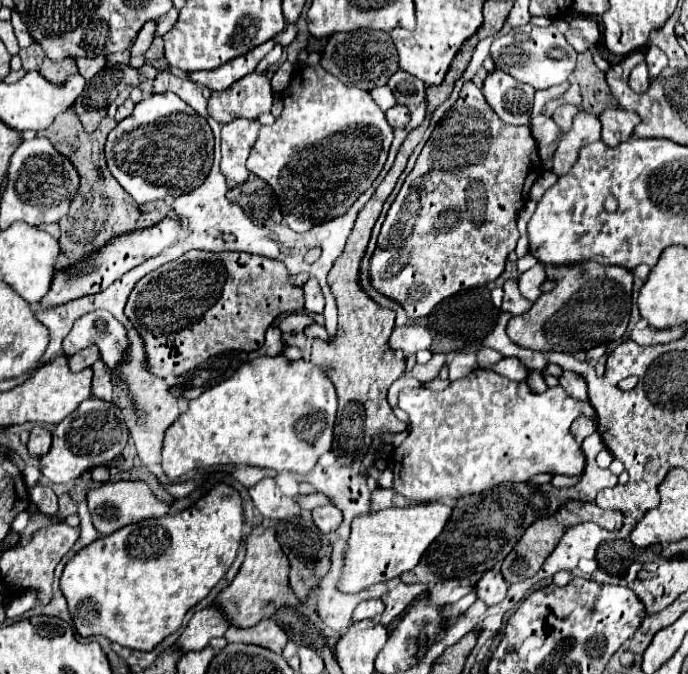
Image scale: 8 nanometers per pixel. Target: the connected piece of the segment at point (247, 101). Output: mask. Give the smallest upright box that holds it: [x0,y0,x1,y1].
[209,72,273,124]

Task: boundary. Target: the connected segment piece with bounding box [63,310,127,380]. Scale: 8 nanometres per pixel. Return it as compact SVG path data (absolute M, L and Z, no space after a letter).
M95 310L95 312L81 316L73 324L71 334L63 340L63 352L67 356L71 356L71 354L87 348L89 344L99 346L101 358L105 360L105 364L111 372L111 378L115 380L113 368L125 356L125 346L127 346L127 336L125 336L123 324L117 322L105 310Z

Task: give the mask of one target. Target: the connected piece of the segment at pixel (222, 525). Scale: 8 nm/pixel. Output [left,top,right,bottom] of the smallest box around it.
[59,484,243,650]

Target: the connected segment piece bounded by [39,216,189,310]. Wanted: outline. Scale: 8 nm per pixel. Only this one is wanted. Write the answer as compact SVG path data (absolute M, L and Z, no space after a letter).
M165 216L161 222L145 228L145 230L135 230L135 232L129 232L129 234L121 234L117 238L111 238L109 242L105 242L105 246L99 246L91 254L83 256L71 268L57 270L55 276L53 276L53 282L51 282L49 292L39 302L39 308L41 310L47 310L47 308L55 308L55 306L67 304L71 300L77 300L77 298L95 294L95 292L107 288L109 284L113 284L115 280L119 280L131 268L139 266L141 262L145 262L145 260L149 260L153 256L159 256L167 248L175 246L177 242L181 242L181 236L187 236L187 234L189 234L189 230L185 226L181 226L171 216Z

